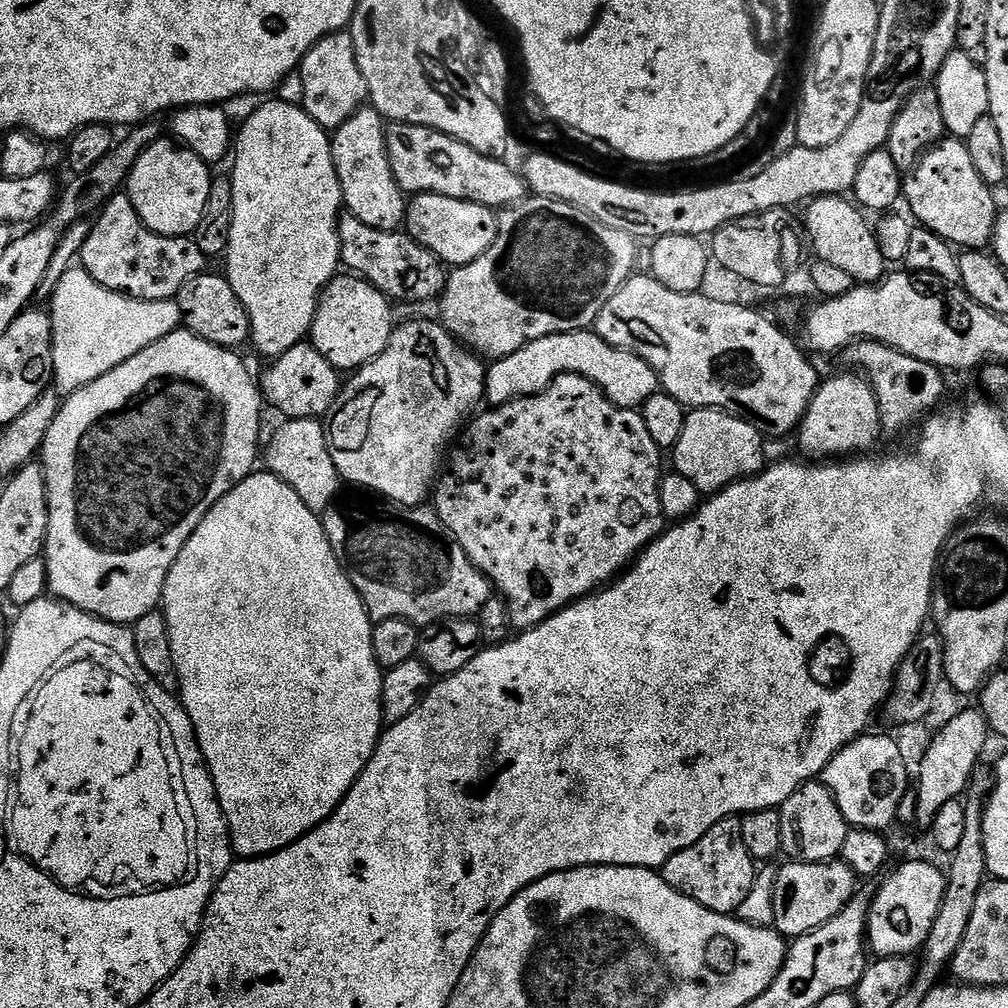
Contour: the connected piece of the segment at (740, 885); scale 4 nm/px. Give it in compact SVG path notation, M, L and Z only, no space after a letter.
M735 819L718 822L694 846L674 854L662 869L664 880L674 890L690 897L711 912L735 913L746 902L746 894L756 881L757 861L746 850Z

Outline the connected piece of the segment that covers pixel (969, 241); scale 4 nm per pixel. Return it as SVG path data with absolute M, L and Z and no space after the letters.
M945 138L939 144L928 149L921 156L915 168L902 180L902 200L912 211L911 219L921 228L929 228L942 239L960 250L984 250L992 243L992 235L996 229L998 215L992 197L992 188L982 178L978 178L978 170L974 170L974 161L970 158L970 150L956 138Z

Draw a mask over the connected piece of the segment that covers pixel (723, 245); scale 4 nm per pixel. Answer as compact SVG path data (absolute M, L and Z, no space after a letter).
M787 211L769 212L762 222L737 222L727 224L711 233L710 256L732 276L757 284L760 288L776 288L784 280L784 263L796 252L792 245L792 220Z

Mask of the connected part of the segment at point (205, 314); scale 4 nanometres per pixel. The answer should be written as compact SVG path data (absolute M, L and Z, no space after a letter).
M227 275L195 276L182 286L182 290L175 299L176 305L180 308L180 319L187 331L194 333L211 344L217 344L220 348L239 349L239 344L249 343L252 327L250 318L238 302L238 294L234 294L234 286L230 286Z

